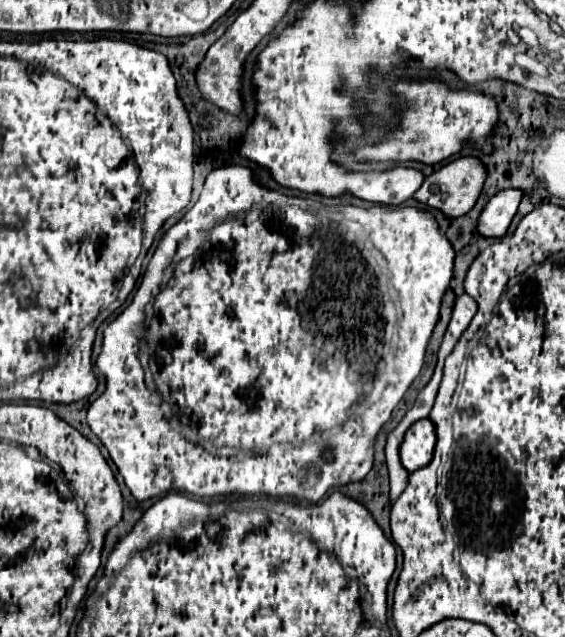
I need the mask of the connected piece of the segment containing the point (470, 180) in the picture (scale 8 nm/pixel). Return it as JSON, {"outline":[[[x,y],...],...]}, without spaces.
{"outline":[[[458,157],[456,161],[448,163],[440,171],[426,177],[424,183],[420,185],[420,189],[414,193],[414,199],[422,205],[440,209],[444,213],[444,217],[448,217],[448,219],[456,219],[456,217],[466,215],[474,207],[474,203],[480,195],[480,189],[484,185],[484,179],[486,179],[486,169],[478,159]]]}

